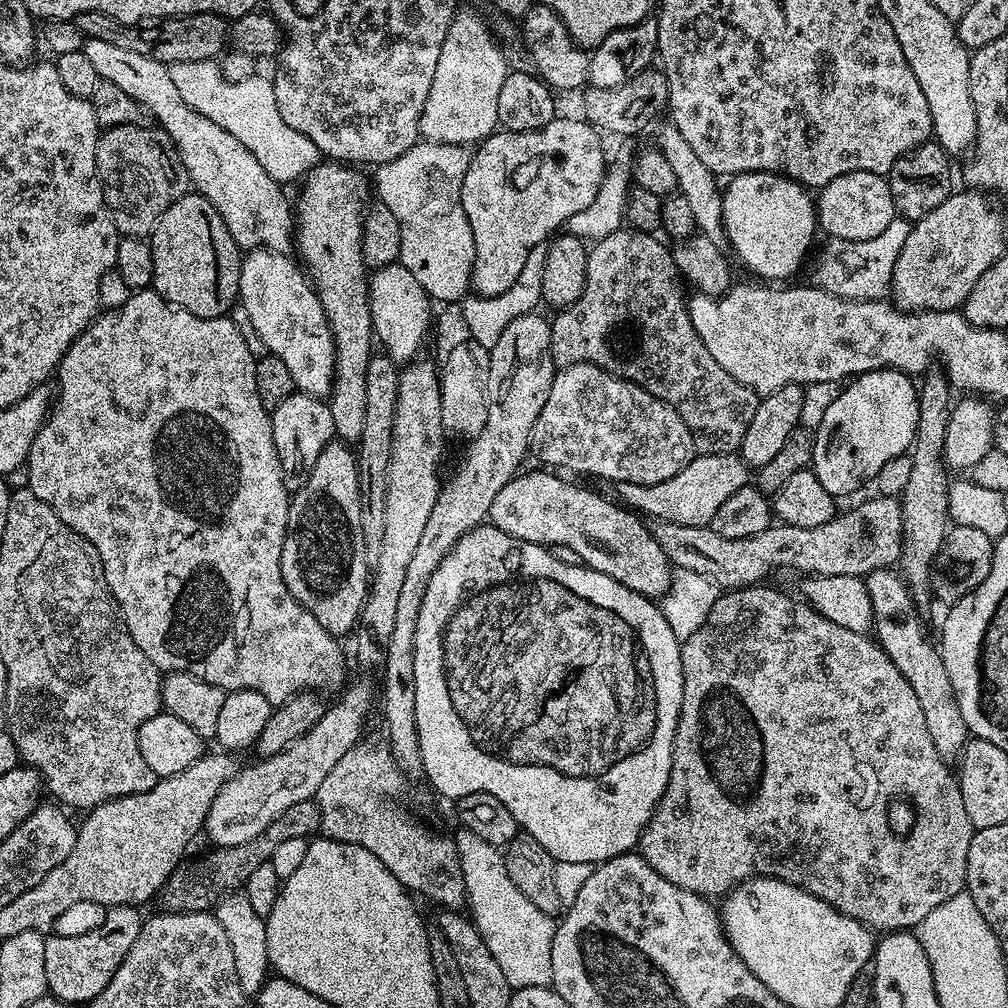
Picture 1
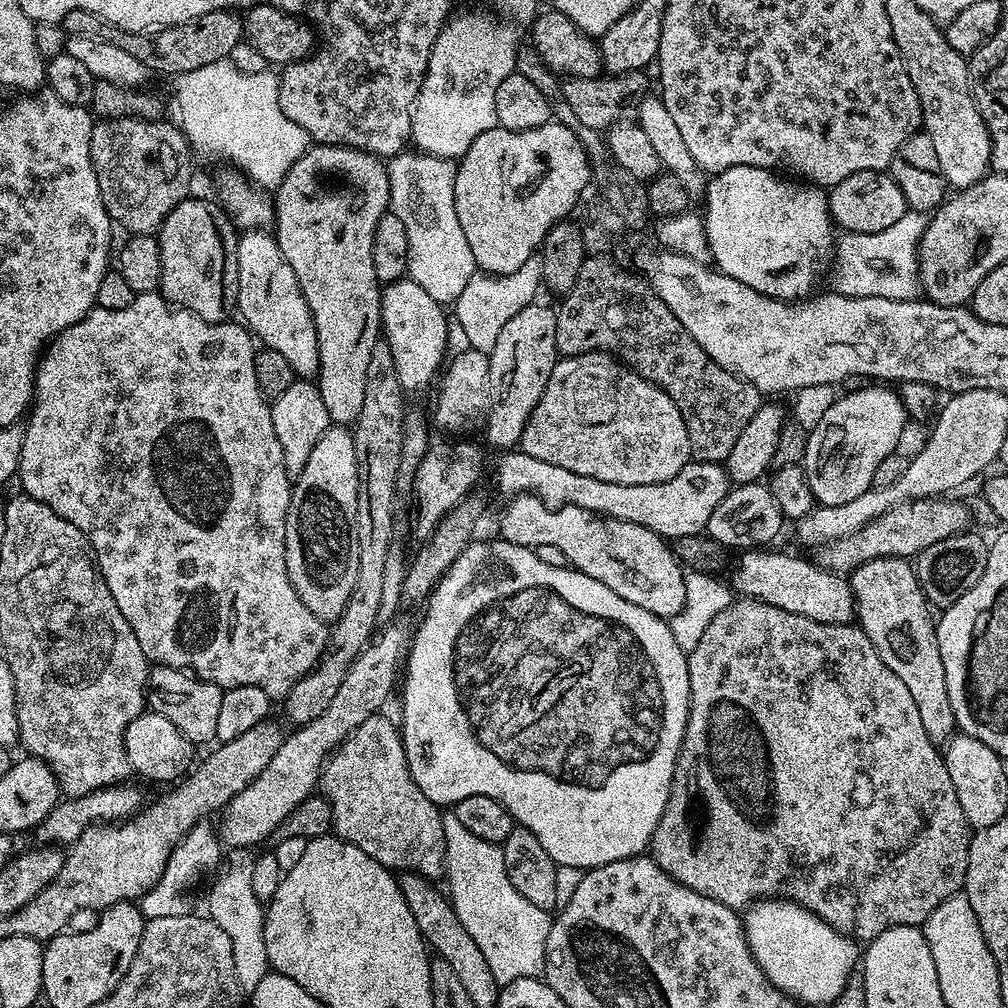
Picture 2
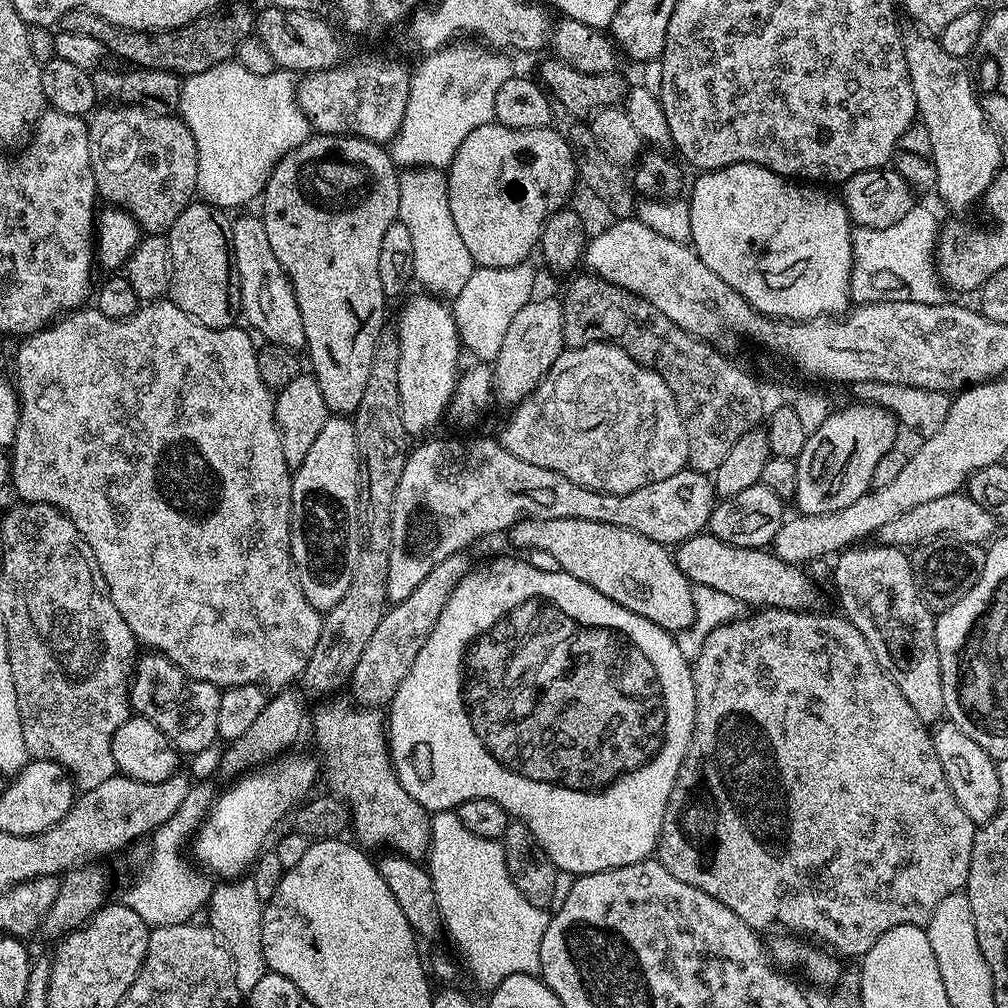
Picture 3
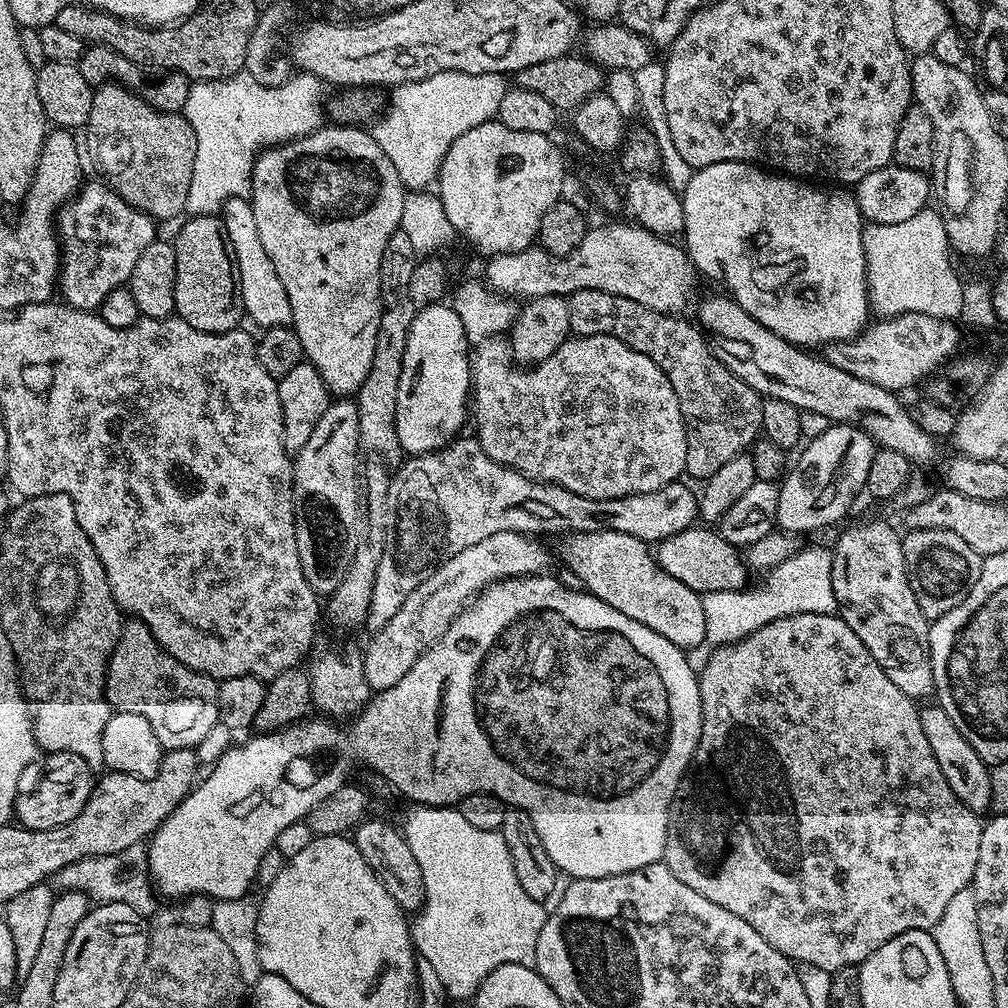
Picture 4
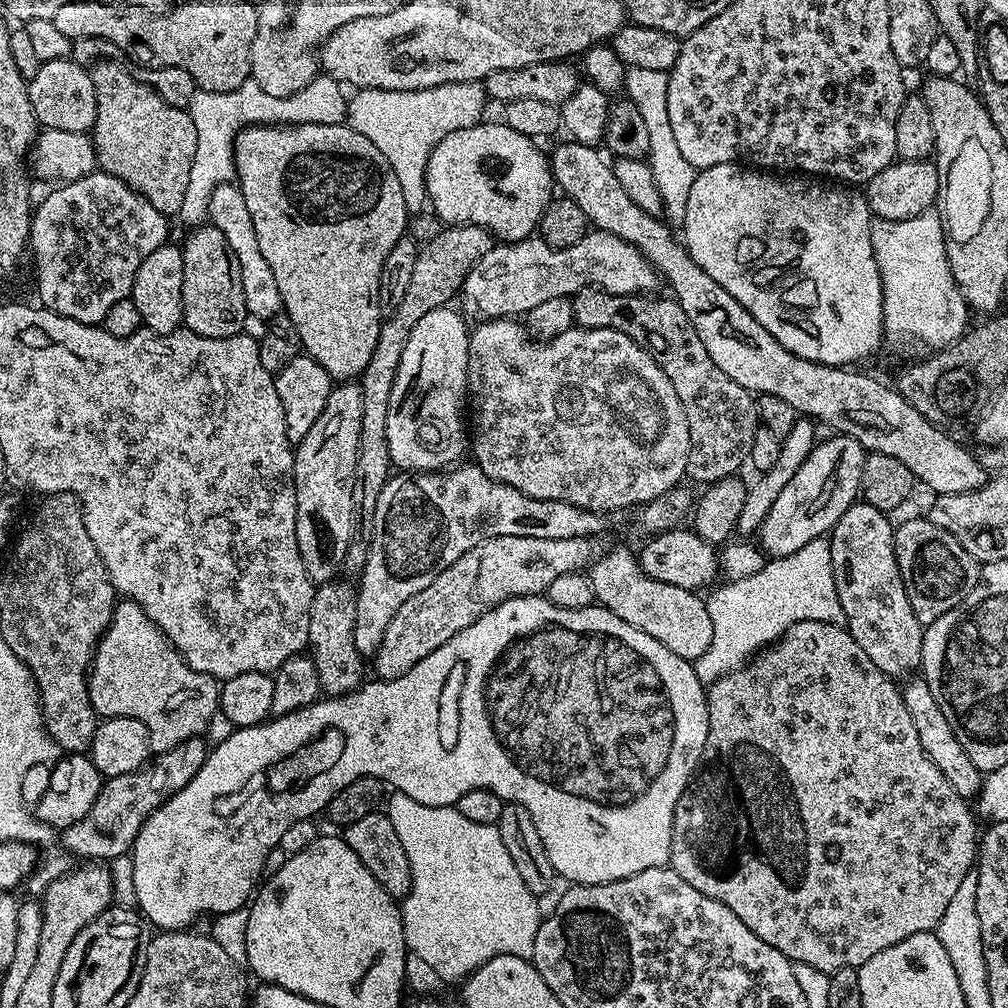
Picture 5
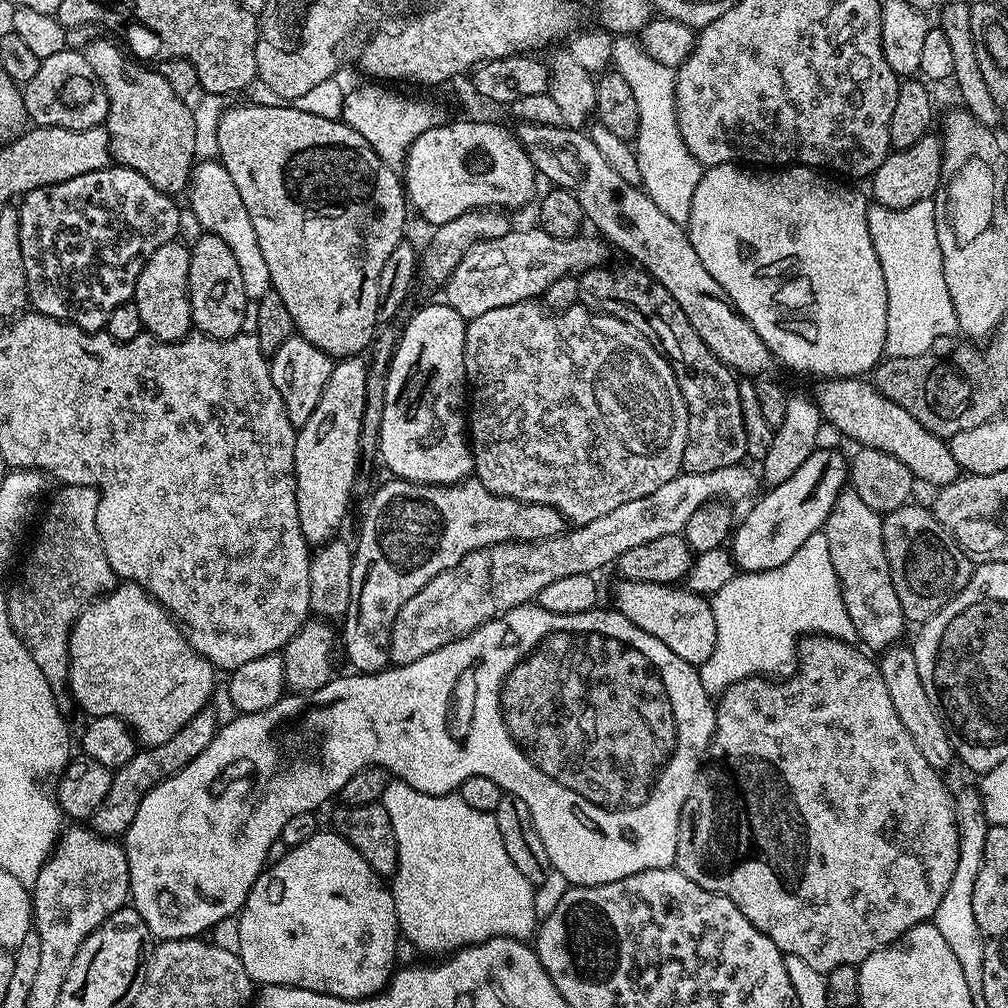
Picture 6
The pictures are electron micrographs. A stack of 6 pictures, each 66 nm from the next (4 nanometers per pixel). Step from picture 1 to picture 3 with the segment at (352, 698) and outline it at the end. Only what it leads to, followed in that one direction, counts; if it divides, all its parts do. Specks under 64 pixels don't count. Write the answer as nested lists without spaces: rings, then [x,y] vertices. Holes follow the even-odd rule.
[[[455,552],[446,562],[438,562],[430,574],[402,602],[392,604],[378,622],[378,630],[370,642],[366,642],[366,650],[362,650],[362,658],[358,658],[358,666],[354,666],[350,679],[351,695],[355,703],[367,706],[373,710],[392,703],[392,695],[402,686],[402,678],[410,674],[410,666],[414,666],[414,658],[418,658],[418,650],[430,638],[438,618],[448,601],[448,595],[455,590],[458,582],[470,570],[467,555],[464,552]]]

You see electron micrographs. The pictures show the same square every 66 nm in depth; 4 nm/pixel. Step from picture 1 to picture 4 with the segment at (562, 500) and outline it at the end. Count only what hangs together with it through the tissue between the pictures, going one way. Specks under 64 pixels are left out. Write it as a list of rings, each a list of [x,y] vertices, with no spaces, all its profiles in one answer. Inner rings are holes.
[[[614,530],[570,532],[561,540],[564,568],[579,578],[591,596],[597,596],[606,606],[614,606],[626,618],[650,626],[654,634],[662,634],[674,646],[687,650],[704,643],[706,610],[702,610],[701,593],[682,586],[678,578],[670,578],[645,541]]]

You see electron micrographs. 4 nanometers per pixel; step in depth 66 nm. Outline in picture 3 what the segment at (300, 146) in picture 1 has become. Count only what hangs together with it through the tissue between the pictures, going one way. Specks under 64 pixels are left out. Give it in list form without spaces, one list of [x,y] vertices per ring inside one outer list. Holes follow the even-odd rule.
[[[238,62],[210,66],[210,70],[196,72],[183,81],[178,115],[190,134],[194,134],[198,150],[196,191],[203,203],[233,210],[250,203],[255,196],[257,199],[263,193],[273,166],[290,154],[290,150],[308,140],[310,125],[296,101],[297,83],[297,73],[273,70],[270,74],[259,76],[250,74],[250,70]]]

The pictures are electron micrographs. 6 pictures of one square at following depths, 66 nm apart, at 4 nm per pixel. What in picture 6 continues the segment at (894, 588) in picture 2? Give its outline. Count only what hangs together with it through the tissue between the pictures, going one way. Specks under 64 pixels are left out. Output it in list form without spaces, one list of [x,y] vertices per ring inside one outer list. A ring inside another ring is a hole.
[[[845,486],[838,494],[822,529],[826,542],[830,542],[830,562],[834,562],[834,574],[838,574],[846,614],[850,614],[859,643],[865,649],[892,647],[903,637],[900,635],[906,627],[902,602],[898,602],[898,593],[890,578],[890,562],[886,562],[883,525],[881,513],[870,510],[870,506],[858,498],[854,489]]]

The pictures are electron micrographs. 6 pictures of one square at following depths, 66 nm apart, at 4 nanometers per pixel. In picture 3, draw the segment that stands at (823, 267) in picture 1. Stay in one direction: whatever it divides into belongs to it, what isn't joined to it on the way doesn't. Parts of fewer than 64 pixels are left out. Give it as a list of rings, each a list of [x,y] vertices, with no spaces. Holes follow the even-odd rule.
[[[914,206],[894,226],[852,229],[851,299],[857,305],[886,302],[943,304],[946,289],[936,272],[936,241],[941,225],[928,208]]]

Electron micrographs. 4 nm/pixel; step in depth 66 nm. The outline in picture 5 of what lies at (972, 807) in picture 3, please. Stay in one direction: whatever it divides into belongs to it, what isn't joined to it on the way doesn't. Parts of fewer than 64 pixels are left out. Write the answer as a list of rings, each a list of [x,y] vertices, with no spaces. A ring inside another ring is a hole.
[[[923,678],[912,679],[916,680],[910,681],[906,686],[903,685],[902,695],[906,710],[910,712],[910,719],[914,722],[914,730],[918,730],[918,742],[922,742],[922,750],[926,750],[930,762],[934,762],[934,766],[942,770],[946,782],[950,782],[950,786],[954,786],[954,790],[958,790],[960,796],[979,797],[982,774],[978,766],[974,766],[970,754],[966,754],[966,749],[963,748],[962,742],[958,742],[954,730],[950,730],[950,722],[946,722],[946,714],[942,714],[938,702],[934,700],[934,694],[930,694],[930,686],[926,686]]]

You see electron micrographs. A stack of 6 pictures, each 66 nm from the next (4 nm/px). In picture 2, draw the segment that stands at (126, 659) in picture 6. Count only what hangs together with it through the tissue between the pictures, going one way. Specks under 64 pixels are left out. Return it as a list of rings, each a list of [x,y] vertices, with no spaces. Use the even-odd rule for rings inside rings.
[[[156,666],[148,673],[146,704],[151,711],[162,714],[162,718],[170,718],[170,722],[174,722],[174,726],[182,730],[182,734],[192,745],[211,745],[216,740],[218,710],[222,706],[224,693],[225,689],[211,684],[209,680],[193,676],[185,669]]]

